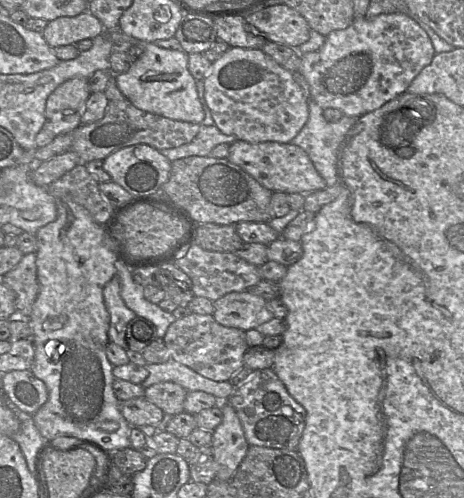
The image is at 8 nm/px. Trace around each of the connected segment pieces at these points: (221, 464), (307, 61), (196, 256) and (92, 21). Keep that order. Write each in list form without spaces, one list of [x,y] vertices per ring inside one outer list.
[[[220,401],[223,418],[214,429],[211,447],[216,463],[215,479],[231,481],[244,459],[249,444],[235,409],[228,401]]]
[[[383,13],[371,18],[355,17],[348,27],[329,33],[318,50],[300,54],[301,66],[298,72],[309,84],[310,99],[323,110],[336,108],[343,115],[360,117],[406,92],[412,80],[431,63],[435,53],[427,33],[408,14]]]
[[[193,243],[185,255],[179,257],[174,264],[191,279],[194,296],[206,297],[213,302],[227,293],[245,291],[261,280],[260,267],[247,262],[233,252],[206,250],[196,243]]]
[[[88,10],[74,17],[58,17],[47,23],[42,36],[50,47],[65,46],[83,39],[94,39],[105,28]]]

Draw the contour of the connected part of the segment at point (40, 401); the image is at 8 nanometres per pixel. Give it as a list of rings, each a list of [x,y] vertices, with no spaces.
[[[12,370],[1,375],[6,398],[23,412],[33,415],[48,399],[45,383],[29,370]]]

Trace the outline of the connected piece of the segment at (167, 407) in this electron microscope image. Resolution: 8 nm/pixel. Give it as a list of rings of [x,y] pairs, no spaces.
[[[164,381],[146,388],[144,397],[164,413],[175,415],[184,411],[187,393],[188,391],[181,385],[172,381]]]

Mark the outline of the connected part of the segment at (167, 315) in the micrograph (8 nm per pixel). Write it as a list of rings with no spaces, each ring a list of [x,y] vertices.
[[[116,261],[116,269],[120,279],[121,297],[127,307],[136,315],[150,320],[156,326],[157,336],[163,339],[168,327],[176,320],[173,313],[163,310],[144,297],[143,286],[133,279],[128,267]]]

